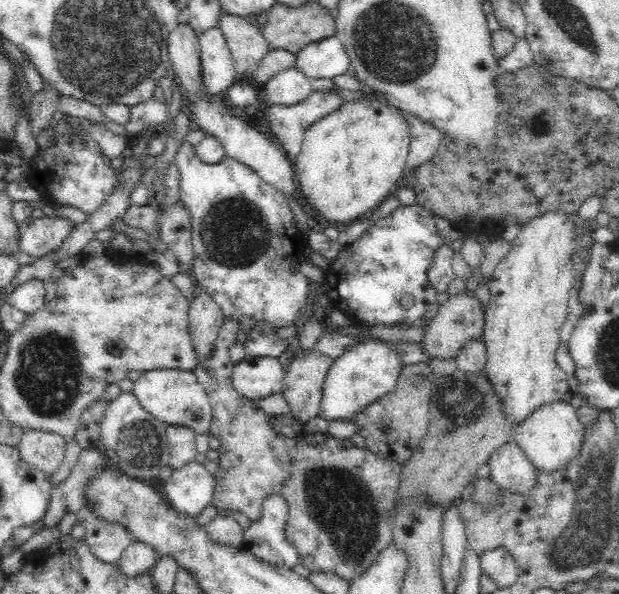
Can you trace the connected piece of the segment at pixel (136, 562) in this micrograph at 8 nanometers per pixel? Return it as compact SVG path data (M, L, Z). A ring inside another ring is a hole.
M134 540L118 560L119 570L127 576L149 572L158 560L158 552L150 545Z

